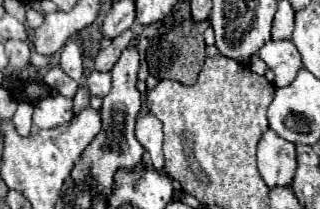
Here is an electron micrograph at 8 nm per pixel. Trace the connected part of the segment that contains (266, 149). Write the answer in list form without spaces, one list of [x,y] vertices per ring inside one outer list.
[[[265,131],[257,147],[257,165],[263,181],[269,187],[289,185],[295,175],[297,159],[295,145],[287,139],[275,135],[275,131]]]

